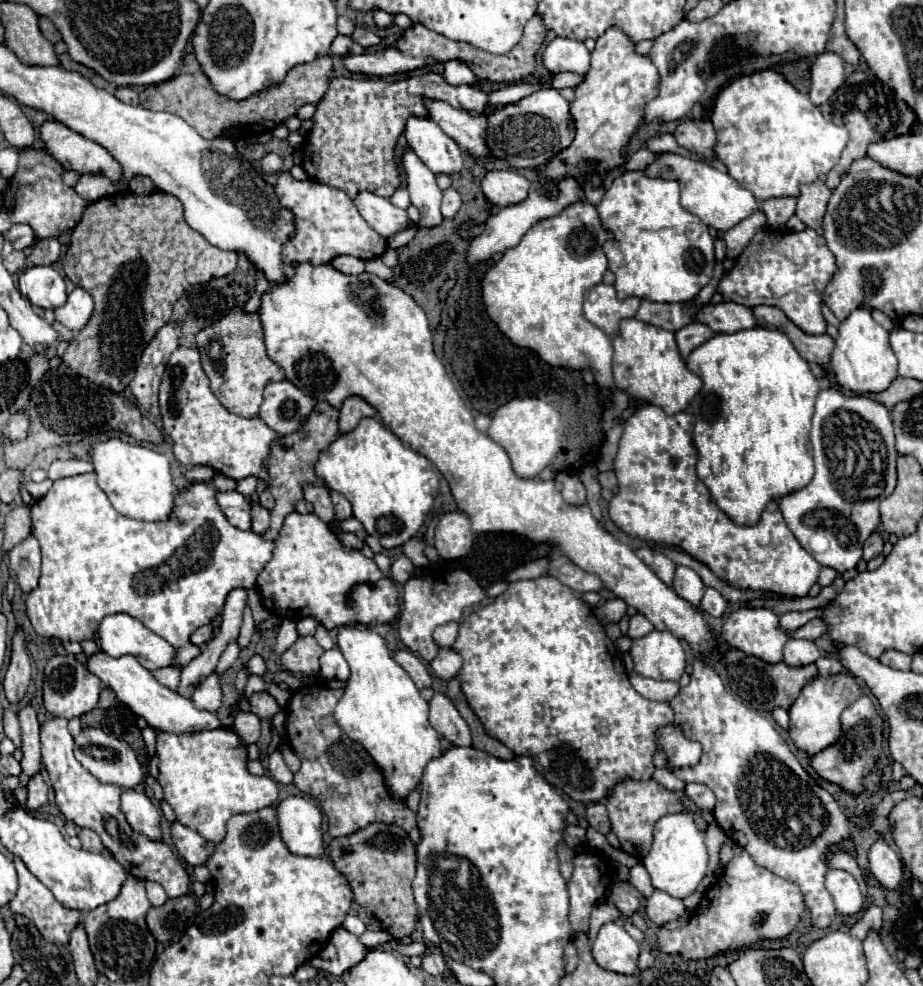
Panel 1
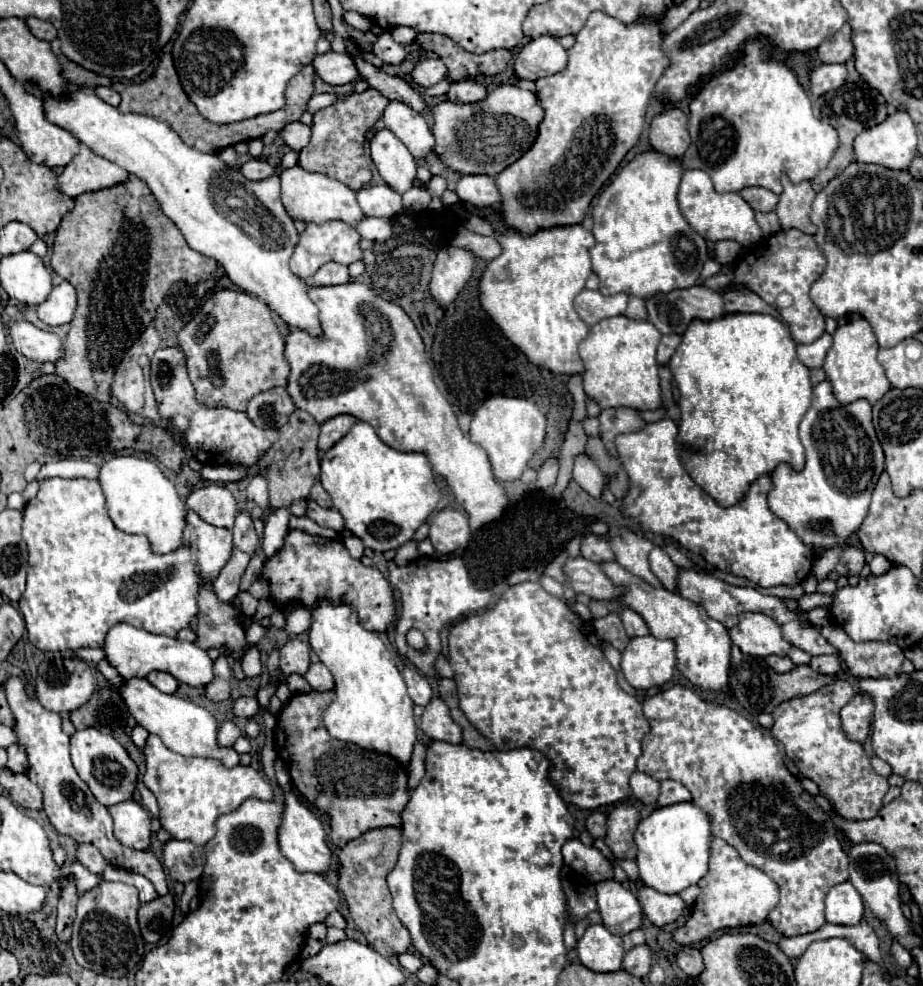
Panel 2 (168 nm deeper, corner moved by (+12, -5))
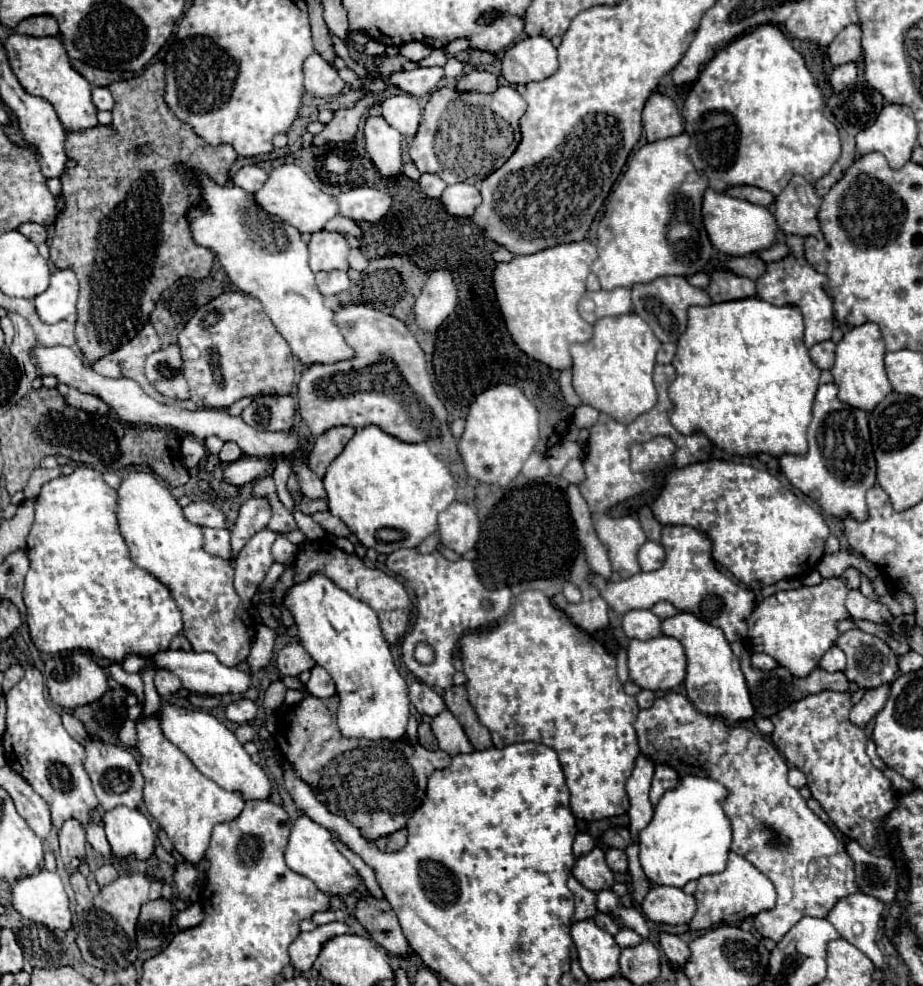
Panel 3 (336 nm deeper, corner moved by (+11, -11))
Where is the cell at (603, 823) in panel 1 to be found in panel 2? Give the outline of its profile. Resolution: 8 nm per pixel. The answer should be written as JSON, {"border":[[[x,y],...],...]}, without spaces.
{"border":[[[594,811],[588,815],[586,819],[586,829],[588,833],[598,839],[598,837],[604,837],[606,835],[606,815],[600,813],[600,811]]]}

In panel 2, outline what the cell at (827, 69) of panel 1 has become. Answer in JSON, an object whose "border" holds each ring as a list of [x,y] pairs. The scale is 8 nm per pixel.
{"border":[[[818,65],[810,73],[810,95],[820,97],[832,89],[838,89],[846,79],[844,65]]]}

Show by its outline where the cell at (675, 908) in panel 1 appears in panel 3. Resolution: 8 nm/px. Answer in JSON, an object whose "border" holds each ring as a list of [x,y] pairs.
{"border":[[[657,885],[649,889],[641,909],[643,915],[655,923],[689,925],[691,917],[695,915],[697,903],[695,895],[687,895],[677,887]]]}

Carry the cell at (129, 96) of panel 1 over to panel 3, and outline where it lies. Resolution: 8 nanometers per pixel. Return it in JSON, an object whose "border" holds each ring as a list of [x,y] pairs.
{"border":[[[93,87],[93,103],[103,111],[103,109],[107,109],[107,111],[111,111],[113,109],[113,95],[109,93],[109,89],[107,87]]]}

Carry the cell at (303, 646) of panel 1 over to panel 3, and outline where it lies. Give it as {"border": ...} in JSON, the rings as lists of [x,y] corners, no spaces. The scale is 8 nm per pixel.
{"border":[[[299,641],[285,645],[281,649],[281,653],[277,655],[277,667],[279,667],[281,675],[297,677],[299,673],[309,671],[313,665],[315,665],[315,661],[311,659],[311,655],[303,649],[303,645]]]}

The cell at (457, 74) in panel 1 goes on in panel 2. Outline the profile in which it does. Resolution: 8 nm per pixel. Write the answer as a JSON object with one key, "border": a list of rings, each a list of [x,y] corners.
{"border":[[[426,59],[426,61],[416,63],[412,71],[412,79],[422,87],[430,87],[430,85],[440,83],[446,77],[446,73],[448,69],[442,59]]]}

